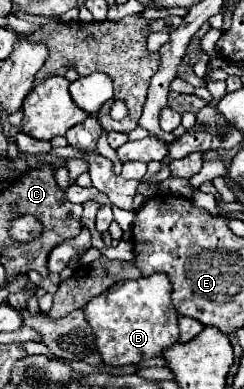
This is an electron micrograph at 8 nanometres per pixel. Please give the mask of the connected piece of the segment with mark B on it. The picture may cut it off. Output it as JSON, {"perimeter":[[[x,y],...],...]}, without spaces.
{"perimeter":[[[161,273],[115,283],[109,291],[91,299],[83,311],[105,365],[135,365],[145,359],[159,357],[163,349],[179,341],[177,313],[171,305],[171,283]]]}

